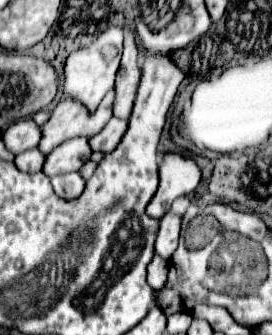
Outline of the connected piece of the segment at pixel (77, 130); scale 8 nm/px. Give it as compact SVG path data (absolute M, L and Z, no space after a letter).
M114 90L108 92L100 102L100 106L96 108L96 112L90 114L84 108L84 104L80 104L78 100L62 98L54 108L50 120L42 126L42 140L38 148L44 154L48 154L68 138L94 136L112 118L112 100L114 100Z

